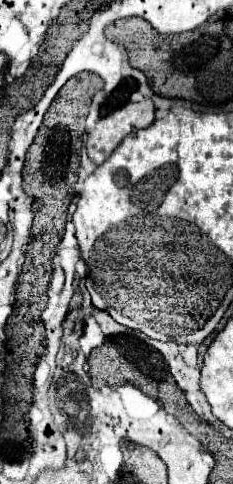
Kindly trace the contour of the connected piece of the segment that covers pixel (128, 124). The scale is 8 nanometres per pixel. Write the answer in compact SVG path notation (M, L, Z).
M144 98L142 102L128 102L98 120L96 126L88 132L86 152L92 162L102 164L114 148L134 130L146 128L154 122L154 104Z

